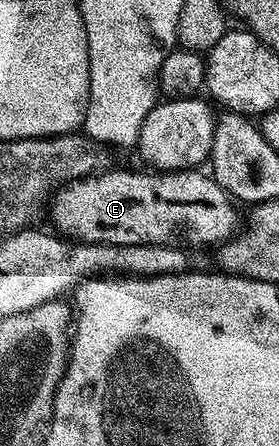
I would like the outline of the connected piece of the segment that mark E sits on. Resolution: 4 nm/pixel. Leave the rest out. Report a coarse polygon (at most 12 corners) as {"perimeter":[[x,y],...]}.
{"perimeter":[[96,171],[49,213],[103,245],[218,247],[236,202],[203,171]]}

